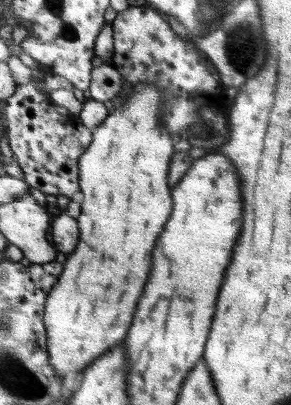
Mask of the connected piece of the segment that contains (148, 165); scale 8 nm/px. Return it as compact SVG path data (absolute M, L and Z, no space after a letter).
M144 81L144 84L136 84L132 87L133 93L128 97L123 105L115 107L108 114L108 117L94 128L94 143L90 143L90 151L86 151L86 159L82 159L82 189L84 195L81 204L81 212L76 217L79 225L79 242L76 249L67 255L65 269L62 270L62 279L57 279L58 283L54 285L54 291L50 293L50 303L45 303L46 308L46 325L50 327L50 365L55 369L57 375L66 377L70 373L83 372L87 367L93 365L96 359L103 353L110 351L113 347L121 345L127 336L128 329L133 322L133 315L136 311L136 303L144 291L144 283L148 281L148 273L152 269L152 249L156 245L158 235L164 231L164 225L170 217L172 211L172 199L170 199L170 187L166 183L168 177L168 167L170 167L170 157L174 155L174 145L168 127L161 121L161 109L163 106L162 92L152 84Z

